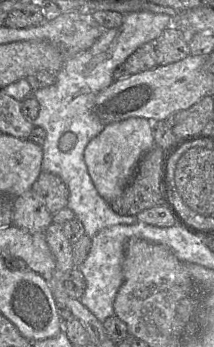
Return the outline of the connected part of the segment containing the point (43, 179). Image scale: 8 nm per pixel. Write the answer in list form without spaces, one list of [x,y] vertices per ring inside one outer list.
[[[42,170],[32,186],[33,193],[41,198],[51,214],[55,214],[68,204],[69,190],[60,177]]]

